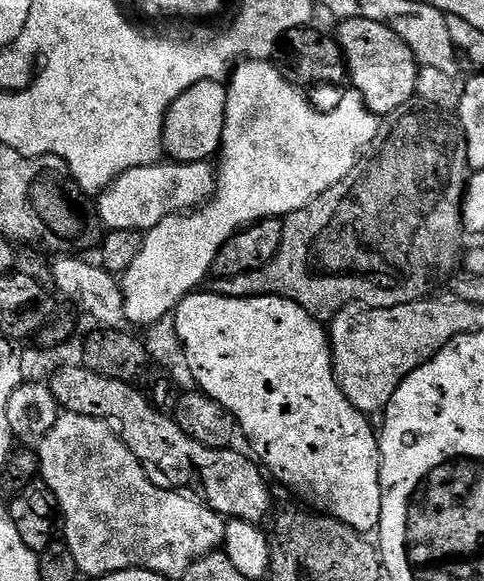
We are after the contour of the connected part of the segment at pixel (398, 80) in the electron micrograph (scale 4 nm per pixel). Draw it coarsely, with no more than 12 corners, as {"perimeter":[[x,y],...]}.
{"perimeter":[[343,19],[353,91],[379,118],[415,99],[420,65],[388,25]]}

